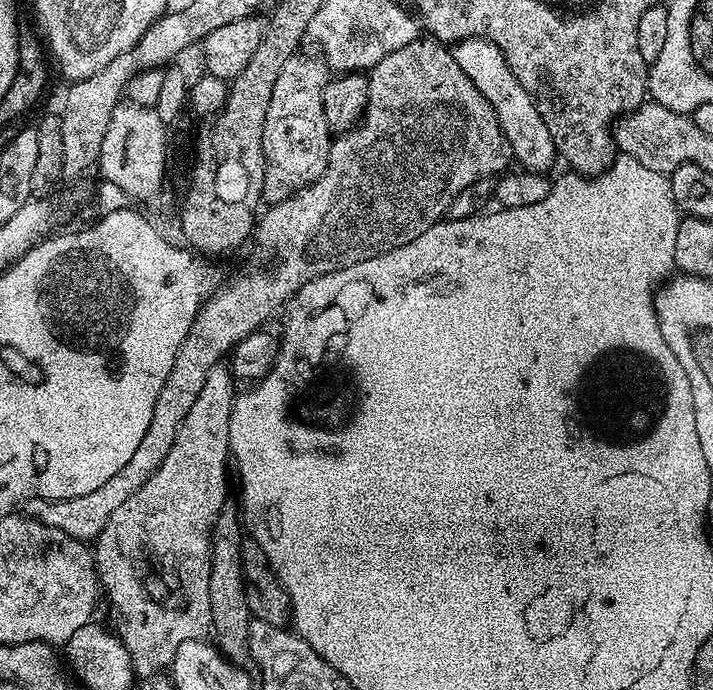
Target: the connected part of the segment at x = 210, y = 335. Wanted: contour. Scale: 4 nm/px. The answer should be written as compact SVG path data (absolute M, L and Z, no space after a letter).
M417 38L402 46L402 50L386 54L386 58L382 58L382 62L378 62L368 76L368 105L362 123L351 132L333 139L324 175L281 204L271 205L267 209L269 212L257 219L254 225L256 252L260 256L272 256L272 268L248 268L238 273L229 284L227 281L218 288L215 295L209 297L200 308L190 334L186 334L186 342L182 342L178 358L174 358L174 366L170 366L170 374L154 406L154 418L138 450L134 450L134 458L130 458L130 462L126 462L126 466L122 466L122 470L118 470L110 482L98 486L98 490L91 494L69 500L25 500L23 511L31 519L54 526L54 530L62 530L62 534L70 534L70 538L75 540L99 540L106 522L110 522L110 514L114 514L122 502L138 494L138 490L146 486L162 462L166 462L166 454L170 454L170 446L174 446L174 438L178 438L178 426L182 426L182 418L190 414L190 406L194 406L194 401L198 399L210 370L214 370L214 366L231 353L235 344L242 342L242 338L251 332L261 331L267 325L264 323L276 311L277 315L292 299L292 295L306 286L306 282L334 274L346 266L358 266L358 262L366 262L378 254L406 246L406 242L414 242L418 234L426 234L430 226L445 219L455 196L469 191L480 180L503 173L513 160L510 142L506 142L502 134L492 104L486 102L486 98L482 98L482 90L478 90L478 86L466 78L462 66L454 62L451 51L445 45L431 38Z

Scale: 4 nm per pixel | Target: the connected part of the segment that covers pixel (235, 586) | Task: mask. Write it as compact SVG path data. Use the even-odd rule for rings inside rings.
M225 506L212 528L212 551L210 553L210 569L208 572L208 593L212 607L211 631L216 632L214 643L224 657L232 664L245 670L256 668L254 654L250 650L250 626L252 611L246 606L246 590L244 589L244 559L242 558L242 520L237 509Z

